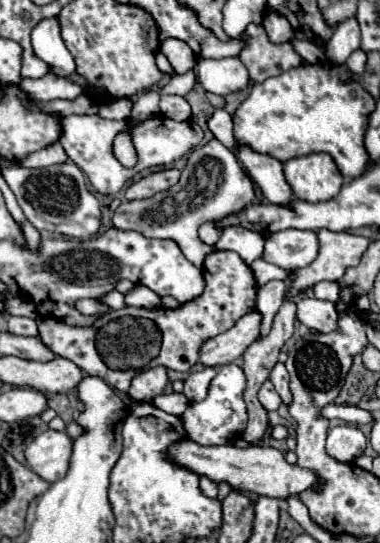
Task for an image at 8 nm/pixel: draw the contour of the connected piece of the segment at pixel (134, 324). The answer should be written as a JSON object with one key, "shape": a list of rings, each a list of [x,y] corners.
{"shape":[[[213,250],[205,262],[203,262],[203,276],[205,276],[205,292],[185,304],[181,304],[175,310],[169,310],[165,306],[161,308],[133,308],[125,306],[121,310],[109,310],[107,314],[99,316],[93,326],[75,328],[65,326],[59,320],[43,318],[39,316],[39,338],[59,356],[75,362],[87,376],[97,376],[105,380],[111,388],[119,390],[121,394],[127,394],[132,379],[139,370],[151,368],[151,366],[165,366],[179,372],[189,372],[193,364],[199,360],[199,350],[205,340],[229,330],[235,326],[239,318],[253,312],[253,272],[251,268],[237,258],[237,254],[227,250]]]}

